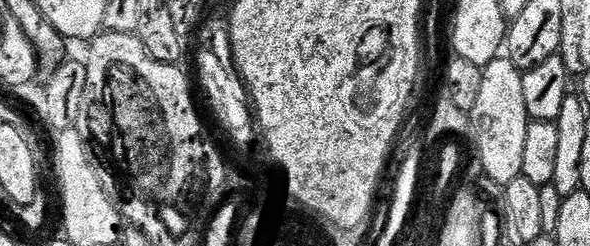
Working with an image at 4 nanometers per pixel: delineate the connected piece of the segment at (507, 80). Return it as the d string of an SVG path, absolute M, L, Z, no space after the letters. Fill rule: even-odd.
M498 55L491 63L483 66L483 84L477 96L475 107L468 113L470 119L469 137L477 148L481 169L497 184L503 187L511 179L522 177L523 138L527 136L530 117L526 100L523 99L523 70L507 55Z

